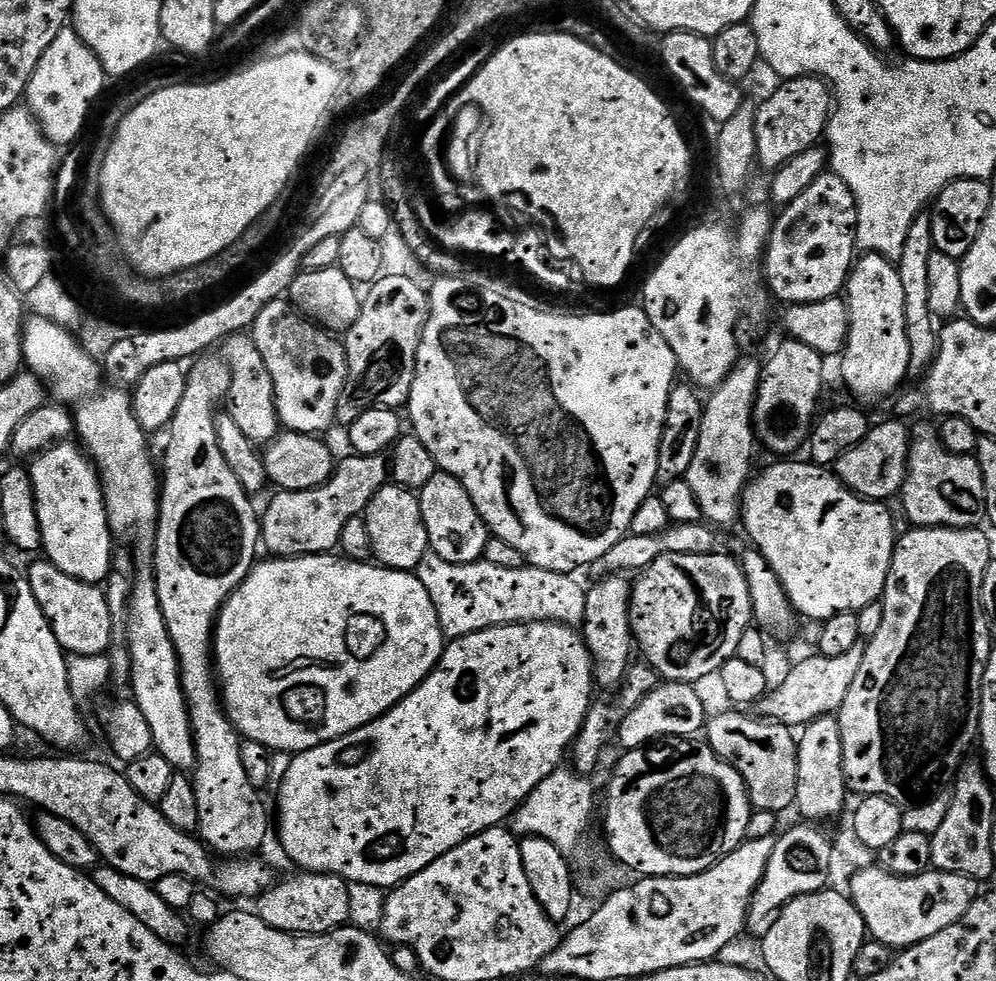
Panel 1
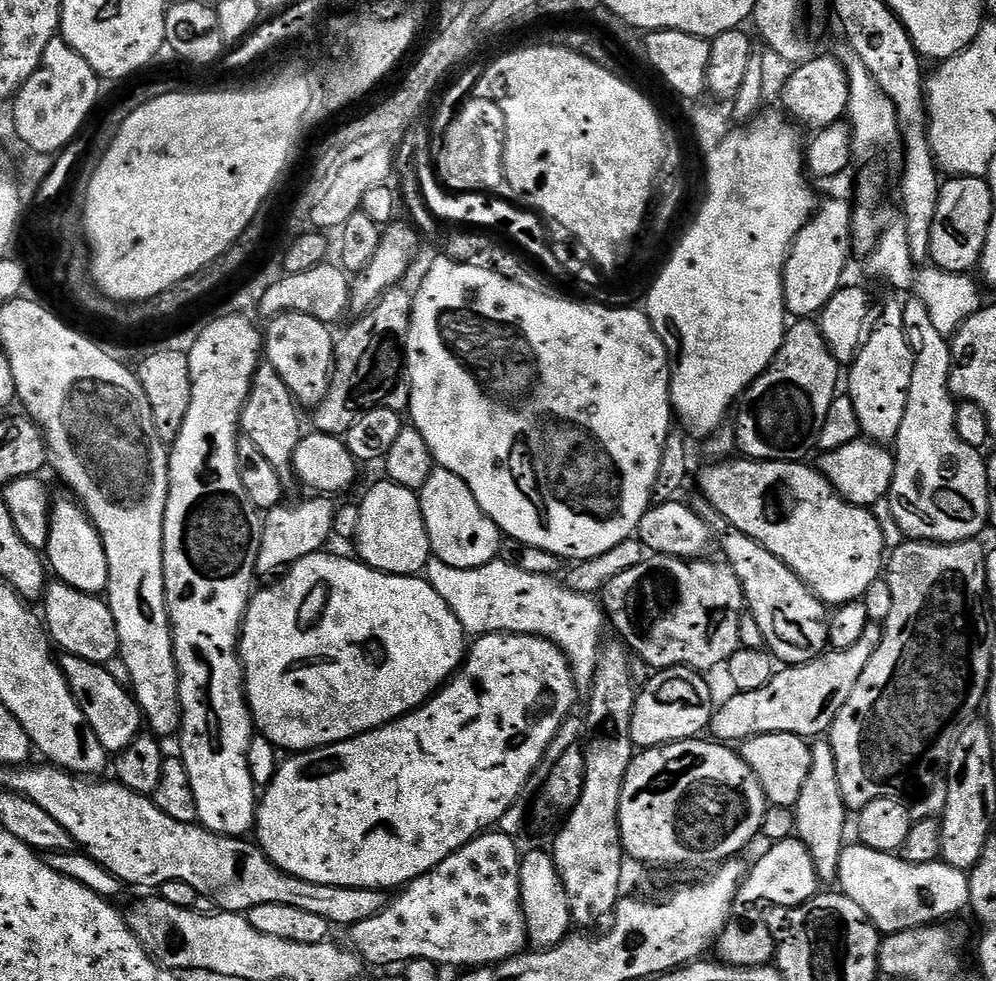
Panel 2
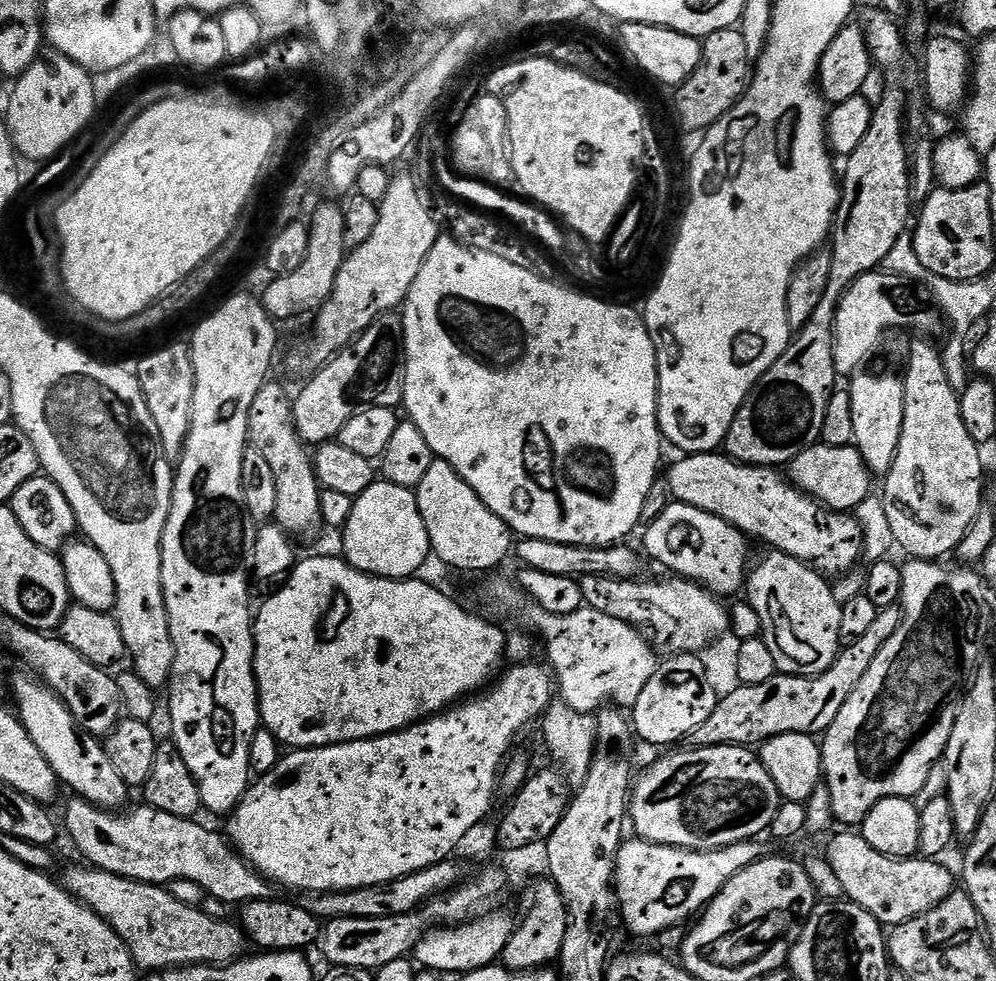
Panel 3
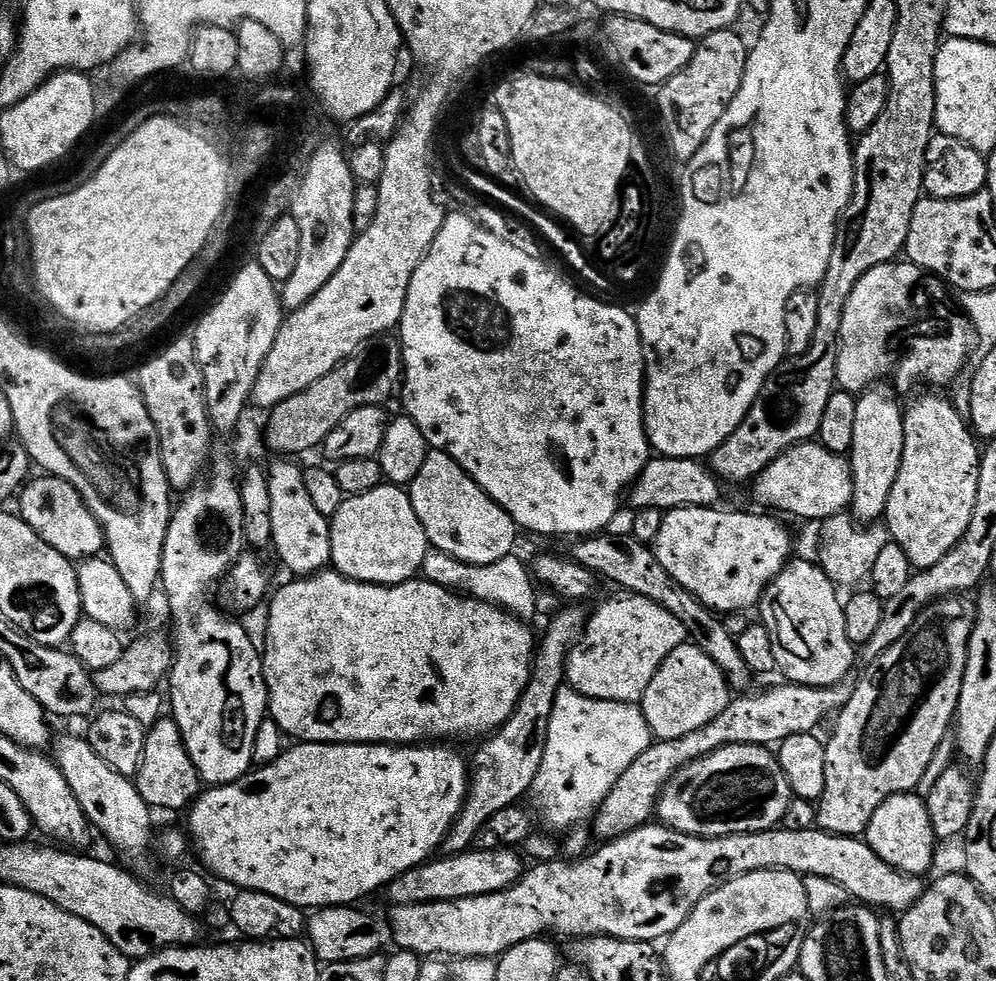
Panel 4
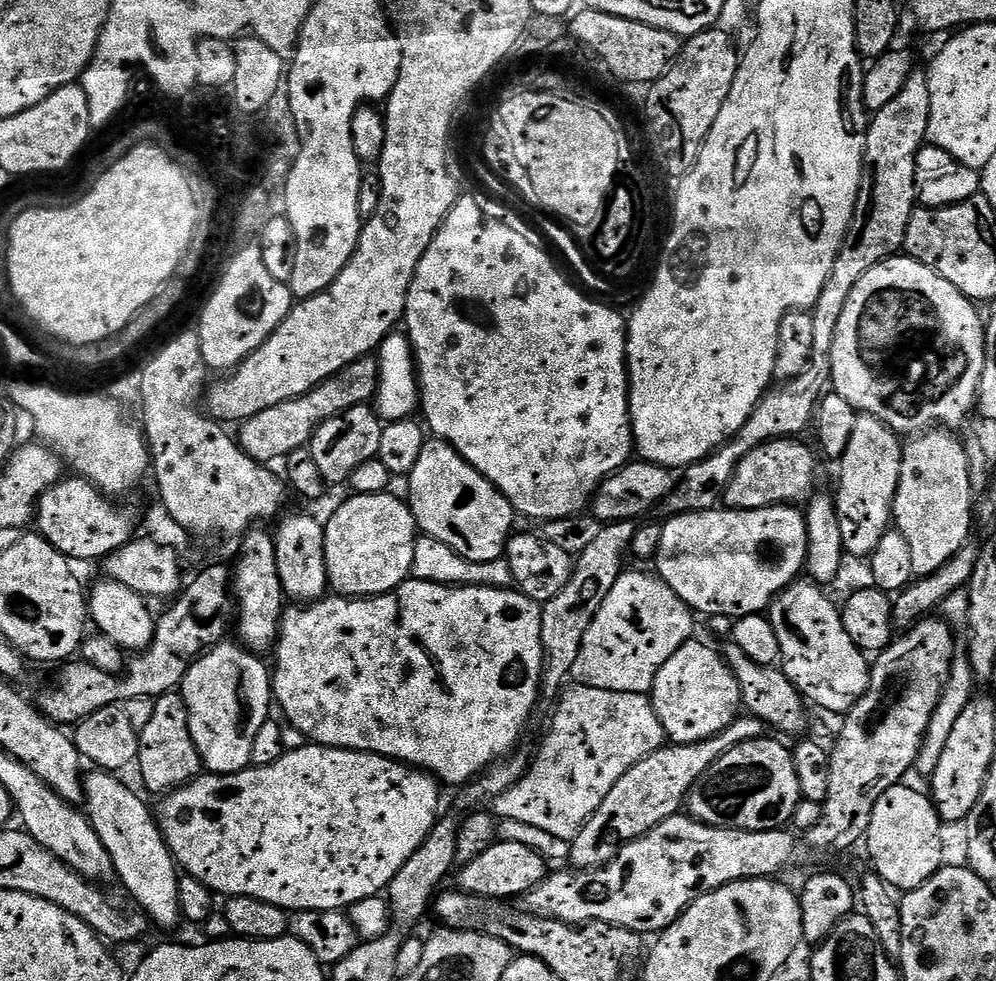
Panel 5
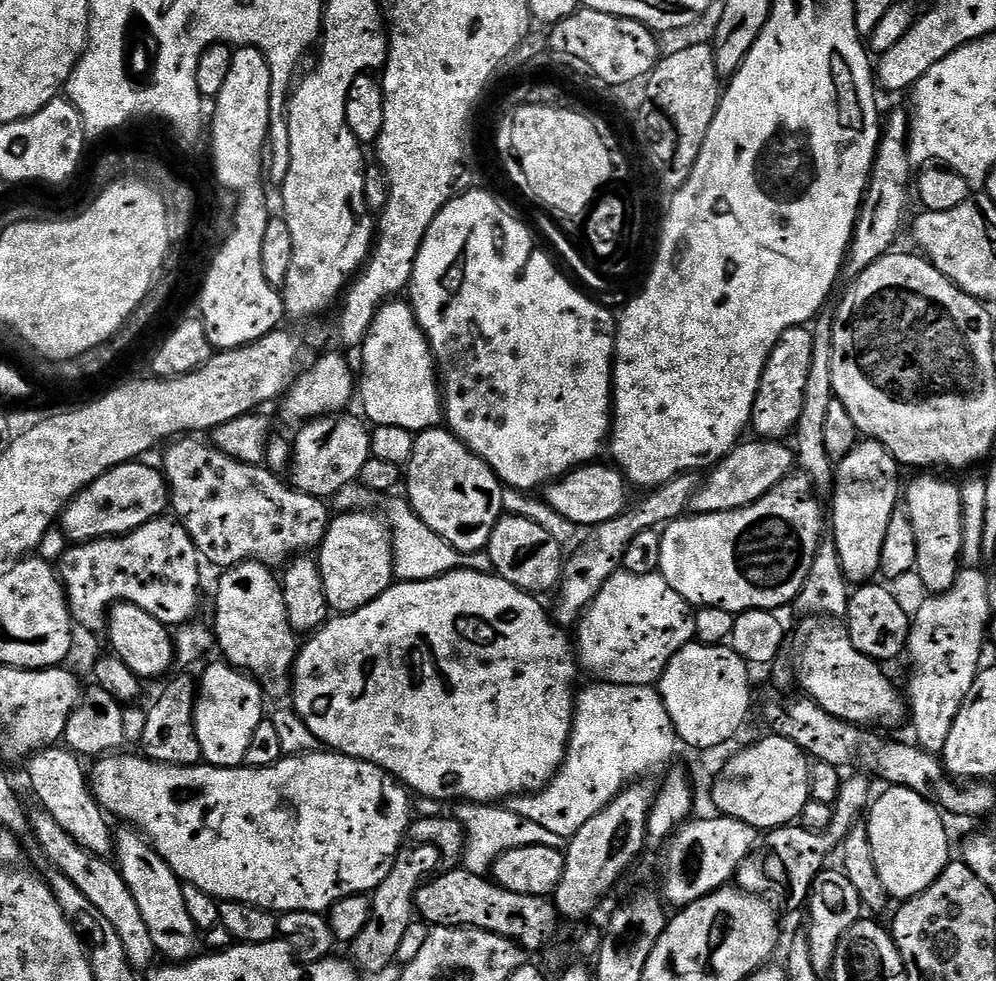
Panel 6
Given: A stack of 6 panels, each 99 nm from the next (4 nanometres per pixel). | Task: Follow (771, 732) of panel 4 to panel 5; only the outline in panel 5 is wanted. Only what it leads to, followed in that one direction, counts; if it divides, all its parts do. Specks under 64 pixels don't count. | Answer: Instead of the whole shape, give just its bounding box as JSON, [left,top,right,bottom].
[570,714,766,868]

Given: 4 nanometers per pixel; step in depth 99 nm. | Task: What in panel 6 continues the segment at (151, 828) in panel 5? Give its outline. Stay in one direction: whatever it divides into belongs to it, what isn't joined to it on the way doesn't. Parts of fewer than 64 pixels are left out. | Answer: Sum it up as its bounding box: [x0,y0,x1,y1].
[114,826,198,962]

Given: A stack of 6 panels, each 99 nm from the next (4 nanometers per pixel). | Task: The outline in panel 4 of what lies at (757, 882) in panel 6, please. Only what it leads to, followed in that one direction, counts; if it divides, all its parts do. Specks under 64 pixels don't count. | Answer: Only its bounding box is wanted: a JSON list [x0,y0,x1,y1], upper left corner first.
[816,595,975,837]

